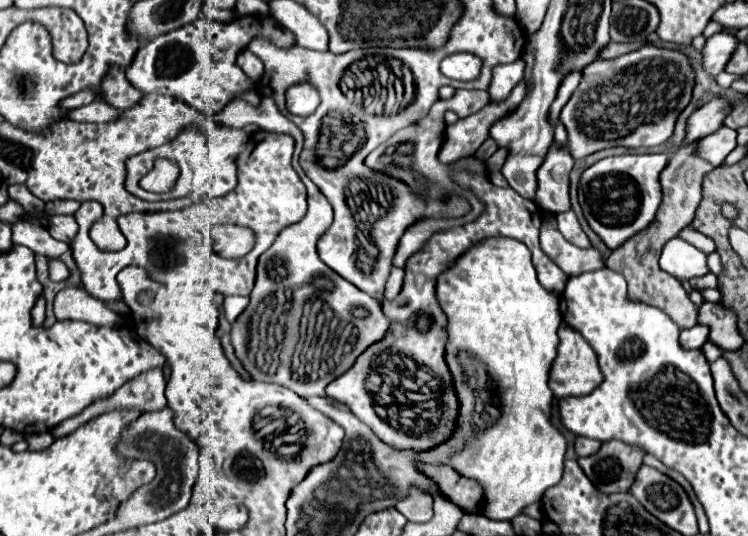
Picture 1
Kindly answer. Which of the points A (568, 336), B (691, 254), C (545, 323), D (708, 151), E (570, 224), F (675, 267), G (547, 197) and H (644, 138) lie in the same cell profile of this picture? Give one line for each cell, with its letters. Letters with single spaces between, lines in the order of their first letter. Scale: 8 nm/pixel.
A
B F
C
D
E
G
H

